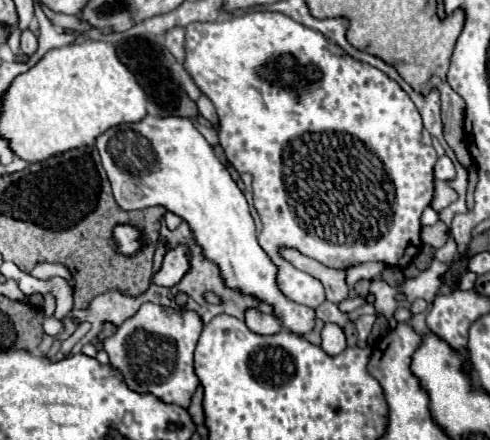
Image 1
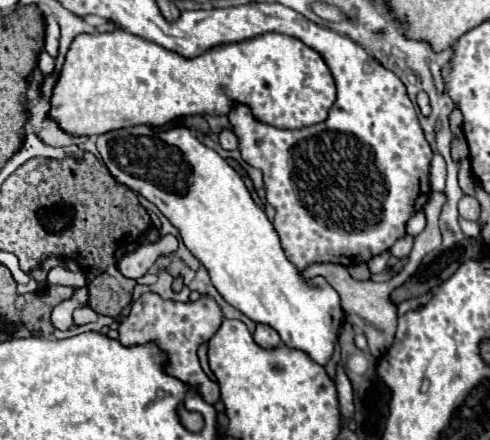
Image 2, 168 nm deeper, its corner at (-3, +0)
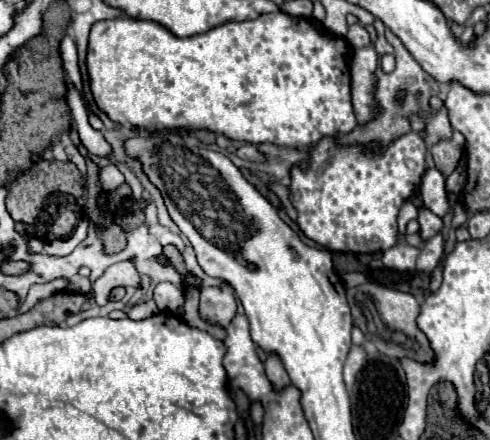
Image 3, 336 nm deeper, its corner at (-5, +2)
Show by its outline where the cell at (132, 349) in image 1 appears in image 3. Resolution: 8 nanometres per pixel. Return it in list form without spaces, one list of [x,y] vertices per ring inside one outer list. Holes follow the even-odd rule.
[[[230,283],[222,287],[204,287],[200,291],[200,315],[210,323],[226,327],[236,315],[236,295]]]

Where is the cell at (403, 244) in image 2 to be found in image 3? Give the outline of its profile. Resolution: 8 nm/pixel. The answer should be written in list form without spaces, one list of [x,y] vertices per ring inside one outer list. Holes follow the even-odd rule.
[[[420,207],[420,209],[418,209],[418,223],[420,223],[420,235],[422,235],[424,239],[430,239],[430,237],[434,237],[438,231],[444,229],[442,217],[434,215],[434,213],[432,213],[430,209],[426,209],[426,207]]]

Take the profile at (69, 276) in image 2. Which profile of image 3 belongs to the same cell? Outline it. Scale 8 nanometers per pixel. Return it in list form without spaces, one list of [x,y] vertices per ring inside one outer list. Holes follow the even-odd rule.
[[[56,279],[56,281],[44,283],[44,285],[34,285],[34,287],[30,287],[28,297],[24,299],[24,303],[20,305],[20,309],[18,309],[18,311],[20,311],[20,313],[26,313],[26,311],[28,311],[28,309],[32,309],[36,303],[40,303],[40,301],[44,301],[44,299],[52,297],[54,293],[62,291],[66,285],[68,285],[68,281],[66,281],[66,279]]]

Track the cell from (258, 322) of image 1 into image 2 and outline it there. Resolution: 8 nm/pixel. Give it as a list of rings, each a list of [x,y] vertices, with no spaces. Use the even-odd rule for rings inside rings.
[[[258,323],[256,325],[254,341],[258,345],[262,345],[262,347],[278,347],[278,345],[282,345],[278,331],[274,331],[270,325],[264,325],[264,323]]]

